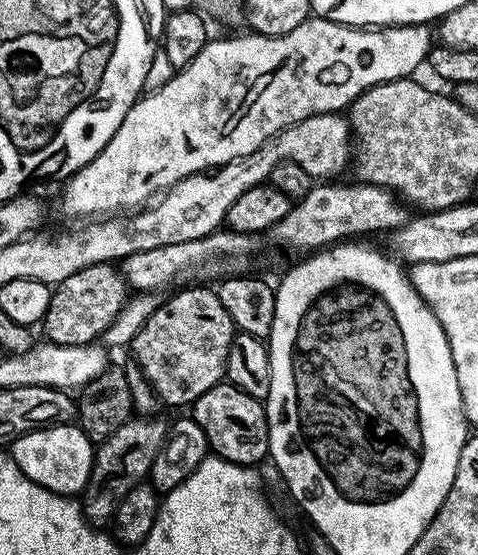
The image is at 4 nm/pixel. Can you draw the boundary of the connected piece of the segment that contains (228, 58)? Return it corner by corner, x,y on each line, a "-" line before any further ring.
317,17
308,18
300,25
296,25
296,29
292,29
292,33
284,33
283,35
245,34
240,36
239,39
211,38
204,45
204,49
200,49
200,53
196,53
196,57
193,58
192,62
188,66
181,68
163,87
139,97
132,105
132,109
128,109
120,129
116,129
116,133
108,141
108,145
104,145
104,149
92,162
84,165
76,174
69,176
65,180
66,188
62,191
63,213
66,215
86,215
82,217
110,217
115,213
133,213
145,208
155,196
165,192
170,186
178,183
184,177
206,173
213,168
223,167
224,164
236,157
244,157
248,153
252,153
252,149
264,145
264,141
268,141
268,137
272,137
277,131
292,125
296,121
304,121
309,115
319,115
325,111
345,112
350,104
358,96
366,92
369,87
374,87
377,83
387,83
393,79
404,79
413,76
415,74
414,70
421,63
423,66
427,62
432,46
432,31
426,25
367,29
365,27
345,27
343,23
333,23
327,19

